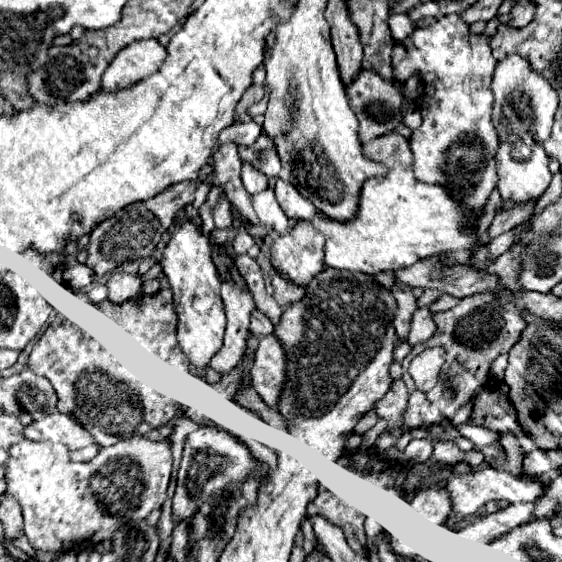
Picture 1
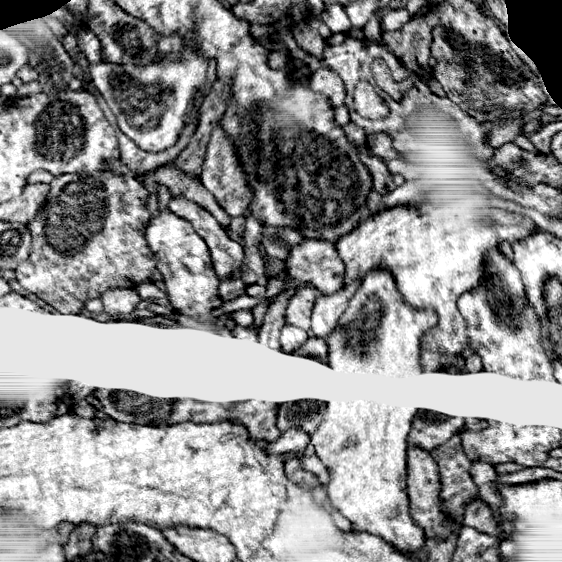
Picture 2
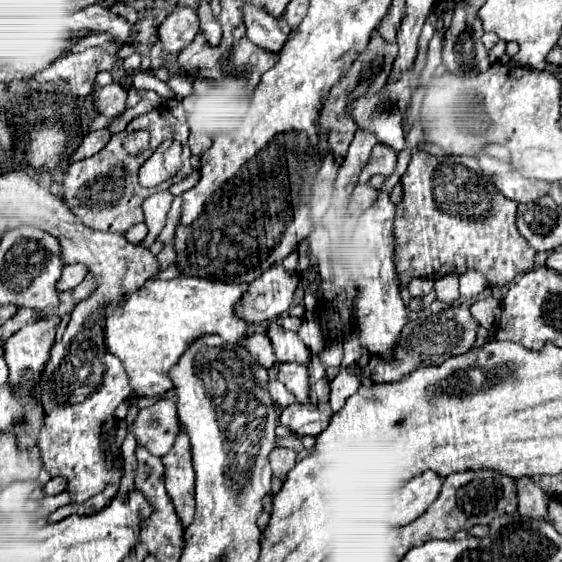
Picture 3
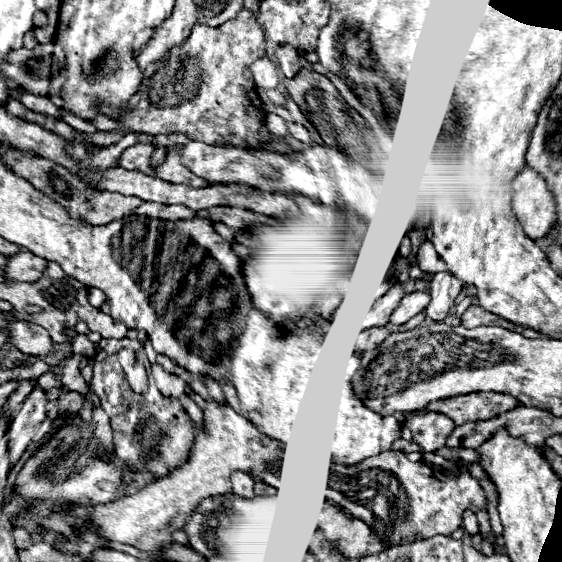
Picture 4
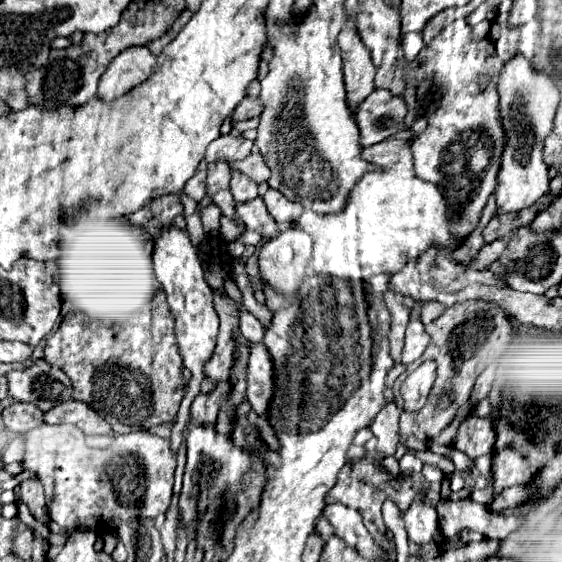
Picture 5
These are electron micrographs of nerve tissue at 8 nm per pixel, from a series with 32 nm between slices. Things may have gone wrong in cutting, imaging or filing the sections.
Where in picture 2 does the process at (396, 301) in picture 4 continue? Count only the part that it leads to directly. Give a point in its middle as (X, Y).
(300, 307)

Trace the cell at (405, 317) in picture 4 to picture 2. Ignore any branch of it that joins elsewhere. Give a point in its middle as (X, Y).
(291, 338)

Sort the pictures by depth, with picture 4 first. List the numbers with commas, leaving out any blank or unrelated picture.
4, 3, 5, 1, 2

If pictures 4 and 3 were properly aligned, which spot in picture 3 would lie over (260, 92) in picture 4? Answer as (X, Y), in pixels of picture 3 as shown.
(452, 276)

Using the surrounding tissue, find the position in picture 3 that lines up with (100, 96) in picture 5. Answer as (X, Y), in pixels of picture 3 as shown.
(437, 479)

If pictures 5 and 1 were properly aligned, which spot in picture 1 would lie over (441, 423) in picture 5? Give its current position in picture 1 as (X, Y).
(455, 403)

